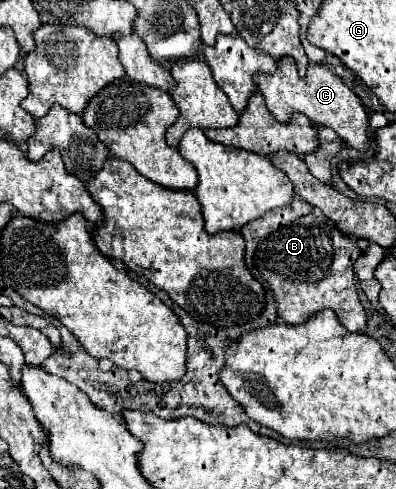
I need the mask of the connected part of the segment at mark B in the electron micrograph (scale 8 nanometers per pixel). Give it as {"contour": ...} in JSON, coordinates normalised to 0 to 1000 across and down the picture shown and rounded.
{"contour":[[[811,434],[775,438],[674,483],[644,519],[644,544],[699,609],[705,650],[725,663],[770,663],[821,630],[851,638],[881,679],[917,679],[922,630],[907,618],[891,540],[912,524],[896,491],[861,479]]]}

